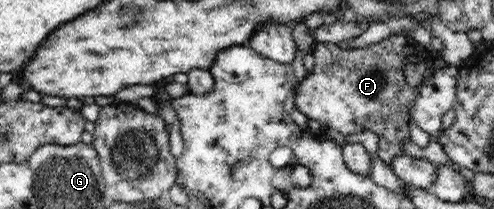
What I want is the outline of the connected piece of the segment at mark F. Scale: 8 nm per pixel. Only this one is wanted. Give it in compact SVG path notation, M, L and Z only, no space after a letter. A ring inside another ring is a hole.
M405 34L390 35L377 44L352 50L342 49L332 43L316 43L312 53L315 58L314 68L293 90L295 106L308 119L319 121L326 130L338 130L342 135L375 132L379 137L377 154L389 164L393 161L393 156L401 154L403 140L411 140L409 120L417 90L407 84L403 68L407 64L417 64L423 60L431 67L438 56L435 51L436 49L432 51L428 46L419 45Z

